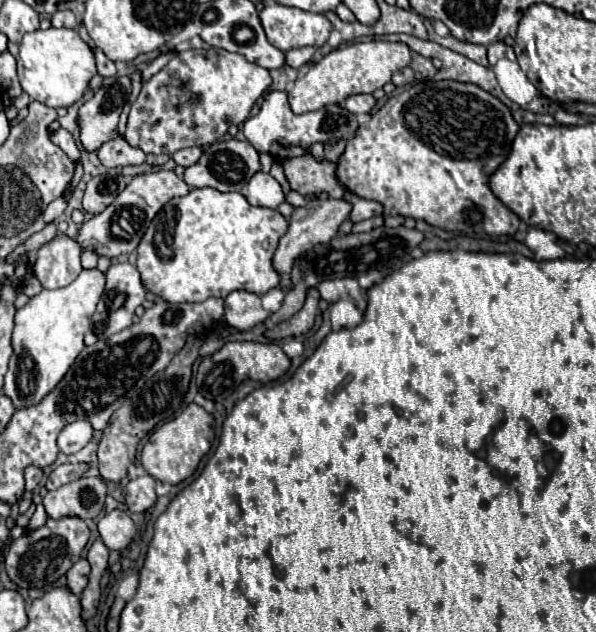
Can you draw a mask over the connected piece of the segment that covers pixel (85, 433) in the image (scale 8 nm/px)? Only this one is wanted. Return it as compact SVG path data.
M78 420L78 422L66 424L58 436L58 448L64 454L76 454L92 440L92 436L94 436L94 428L88 420Z

